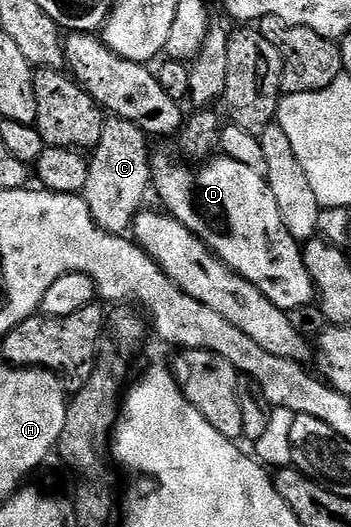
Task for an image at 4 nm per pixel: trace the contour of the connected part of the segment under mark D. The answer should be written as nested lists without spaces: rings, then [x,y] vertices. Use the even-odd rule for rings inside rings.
[[[156,151],[151,157],[153,192],[159,195],[164,204],[160,205],[169,215],[201,238],[222,264],[228,264],[241,278],[253,282],[282,312],[312,303],[316,299],[315,287],[305,270],[303,249],[300,241],[285,230],[266,175],[222,154],[198,167],[183,164],[171,164],[167,152]]]

